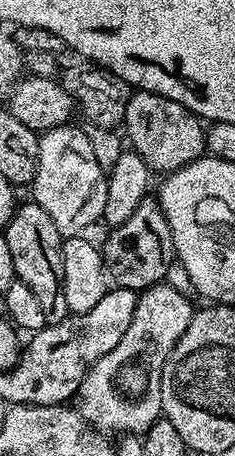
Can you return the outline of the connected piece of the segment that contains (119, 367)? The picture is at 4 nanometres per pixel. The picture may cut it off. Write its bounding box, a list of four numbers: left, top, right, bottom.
[78,281,194,436]

